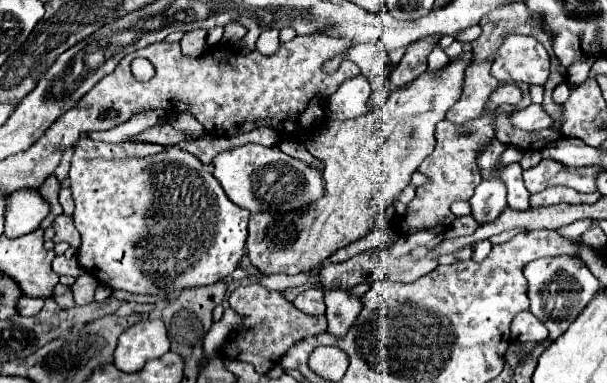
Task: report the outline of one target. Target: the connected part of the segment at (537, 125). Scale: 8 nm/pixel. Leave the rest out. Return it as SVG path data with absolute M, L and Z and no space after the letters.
M531 104L523 110L515 110L511 112L509 116L511 124L519 130L527 130L527 132L533 132L533 130L543 130L543 128L549 128L553 126L553 120L547 116L547 112L537 106L537 104Z

